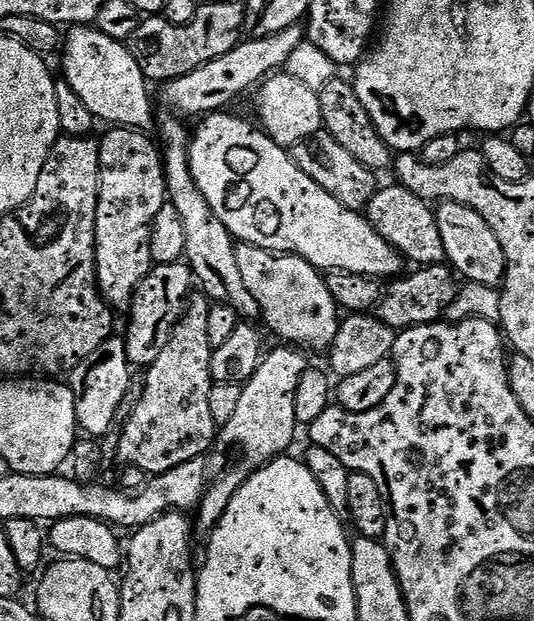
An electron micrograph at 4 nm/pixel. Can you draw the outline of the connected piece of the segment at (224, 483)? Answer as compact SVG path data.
M279 346L272 353L265 355L260 361L258 370L250 382L246 382L240 390L238 406L230 422L226 422L219 429L218 444L224 448L233 448L236 451L236 461L229 466L228 472L213 479L204 496L195 509L194 528L197 533L211 534L220 523L222 514L226 514L226 506L230 506L230 498L244 481L258 468L285 455L289 451L292 439L296 436L298 425L294 414L294 394L298 394L298 382L302 382L302 374L307 372L310 361L305 353L295 346Z

